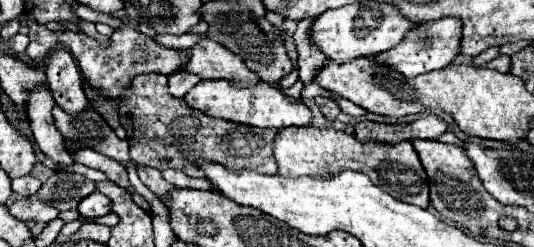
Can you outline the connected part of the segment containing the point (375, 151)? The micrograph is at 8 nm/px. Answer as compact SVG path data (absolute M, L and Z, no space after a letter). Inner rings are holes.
M313 126L283 128L275 138L275 160L281 176L335 176L343 170L353 170L369 176L369 180L391 194L395 200L415 204L419 208L429 206L429 182L423 164L411 142L385 146L377 142L359 142L341 130L321 130Z

